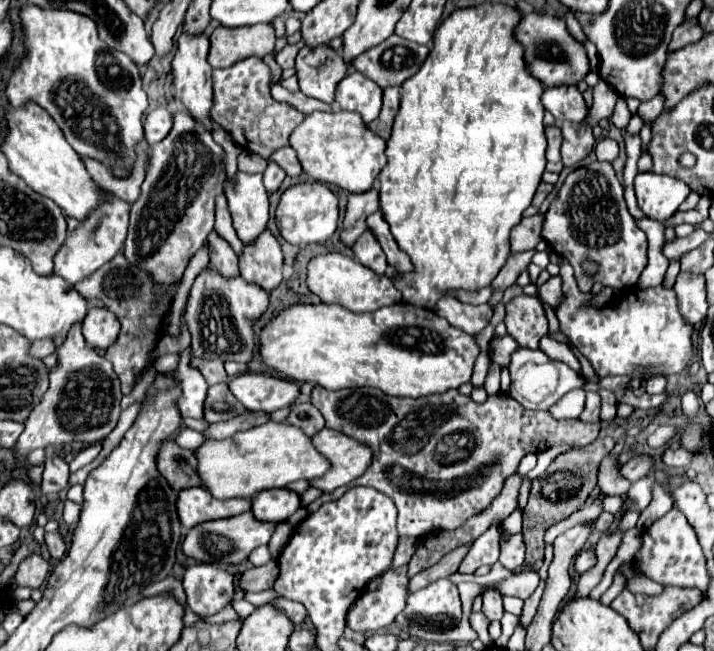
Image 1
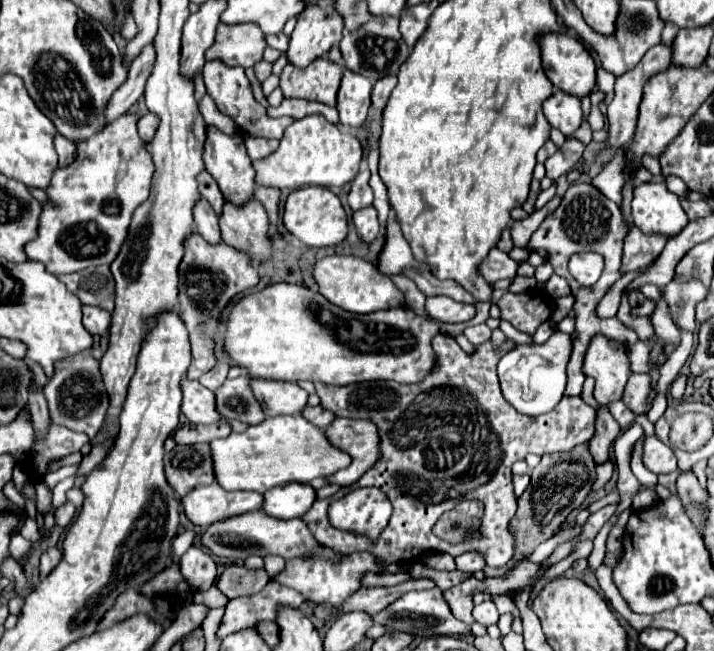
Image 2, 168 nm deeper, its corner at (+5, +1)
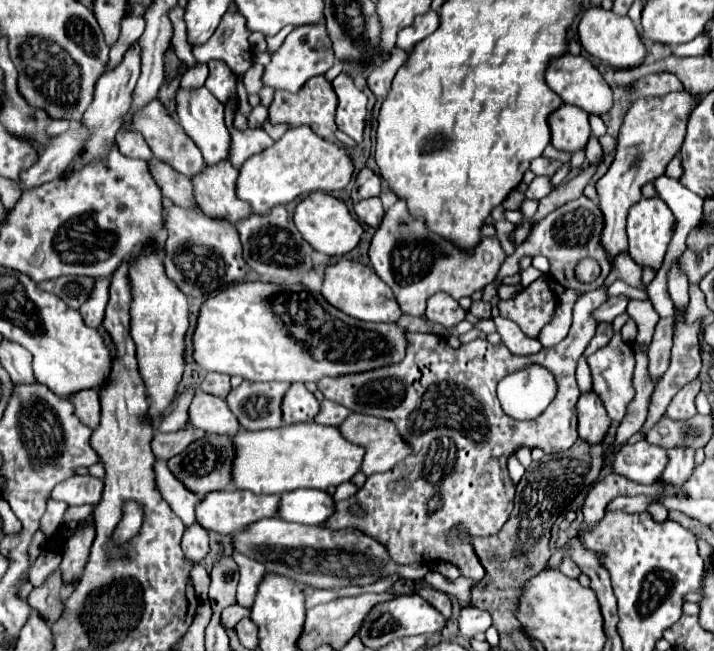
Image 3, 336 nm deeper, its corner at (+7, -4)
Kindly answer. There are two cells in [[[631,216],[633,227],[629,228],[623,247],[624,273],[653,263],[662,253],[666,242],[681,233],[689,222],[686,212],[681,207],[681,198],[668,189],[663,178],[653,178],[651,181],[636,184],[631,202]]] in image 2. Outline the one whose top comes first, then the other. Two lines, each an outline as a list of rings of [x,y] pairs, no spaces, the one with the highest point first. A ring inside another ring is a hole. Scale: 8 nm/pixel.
[[[653,178],[651,181],[636,184],[631,202],[631,216],[633,226],[639,227],[641,232],[671,237],[681,233],[689,222],[681,207],[681,198],[668,189],[663,178]]]
[[[639,227],[629,228],[629,233],[624,239],[623,272],[633,272],[653,263],[670,239],[671,236],[658,233],[643,233]]]

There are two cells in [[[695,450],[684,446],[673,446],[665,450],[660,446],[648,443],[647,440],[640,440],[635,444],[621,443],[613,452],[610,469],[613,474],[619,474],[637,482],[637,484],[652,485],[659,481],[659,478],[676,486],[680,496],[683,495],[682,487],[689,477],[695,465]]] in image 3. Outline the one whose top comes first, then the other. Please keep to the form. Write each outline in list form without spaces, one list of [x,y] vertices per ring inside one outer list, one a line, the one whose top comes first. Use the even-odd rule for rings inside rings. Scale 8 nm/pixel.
[[[647,440],[635,444],[621,443],[613,452],[610,469],[613,474],[619,474],[637,482],[637,484],[652,485],[662,477],[668,456],[666,450]]]
[[[673,446],[666,450],[668,465],[662,473],[662,479],[669,485],[676,486],[680,496],[683,495],[682,487],[689,477],[695,465],[695,450],[684,446]]]

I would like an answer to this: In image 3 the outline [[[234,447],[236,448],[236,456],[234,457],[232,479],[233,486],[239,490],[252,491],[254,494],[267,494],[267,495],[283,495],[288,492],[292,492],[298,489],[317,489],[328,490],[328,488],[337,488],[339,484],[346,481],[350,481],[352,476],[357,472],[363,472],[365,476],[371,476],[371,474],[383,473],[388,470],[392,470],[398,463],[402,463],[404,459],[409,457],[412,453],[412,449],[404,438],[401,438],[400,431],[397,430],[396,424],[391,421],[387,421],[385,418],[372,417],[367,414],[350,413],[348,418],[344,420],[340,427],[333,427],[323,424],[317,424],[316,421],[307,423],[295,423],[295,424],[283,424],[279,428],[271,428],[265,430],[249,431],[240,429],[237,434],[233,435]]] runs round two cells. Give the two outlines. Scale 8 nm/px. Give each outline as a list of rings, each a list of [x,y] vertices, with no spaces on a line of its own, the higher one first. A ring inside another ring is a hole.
[[[353,412],[344,420],[339,429],[340,433],[343,434],[343,438],[359,446],[364,446],[365,456],[362,461],[361,472],[365,476],[392,470],[392,468],[395,468],[398,463],[402,463],[412,453],[410,445],[404,441],[404,438],[401,438],[396,424],[387,421],[385,418]]]
[[[307,423],[283,424],[279,428],[249,431],[240,429],[233,435],[236,456],[234,457],[232,479],[233,486],[239,490],[252,491],[254,494],[283,495],[298,489],[328,490],[350,481],[361,471],[365,456],[364,446],[359,446],[343,438],[339,427]]]

